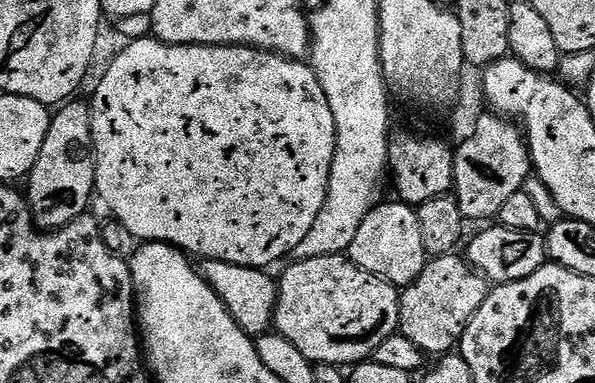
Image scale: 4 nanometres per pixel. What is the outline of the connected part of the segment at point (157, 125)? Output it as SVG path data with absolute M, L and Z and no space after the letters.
M147 38L147 39L142 39L142 40L133 40L133 41L131 41L131 42L128 42L128 43L125 43L125 44L124 44L124 46L125 46L125 48L124 48L124 49L122 49L122 50L121 50L121 52L120 52L120 53L118 53L118 54L117 54L117 56L116 56L116 57L114 57L114 58L113 58L113 60L112 60L112 65L110 65L110 66L109 66L109 68L108 68L108 69L106 69L106 70L105 70L105 72L104 72L104 77L102 77L102 78L101 78L101 80L100 80L100 85L98 85L98 86L97 86L97 88L96 88L96 93L94 93L94 94L93 94L93 96L92 96L92 100L91 100L91 99L90 99L90 107L91 107L91 109L92 109L92 145L93 145L93 146L94 146L94 150L95 150L95 151L96 151L96 191L95 191L95 195L96 195L96 196L97 196L97 197L99 197L99 199L100 199L100 196L101 196L101 198L102 198L102 199L104 199L104 204L105 204L105 206L106 206L106 207L108 207L108 208L109 208L109 210L110 210L110 211L112 211L112 212L113 212L113 214L114 214L114 215L116 215L116 220L117 220L117 222L118 222L118 223L120 223L120 224L121 224L121 226L122 226L122 227L124 227L124 228L125 228L125 230L126 230L126 231L128 231L128 232L129 232L129 234L130 234L130 235L132 235L132 236L137 236L137 238L138 238L138 239L137 239L137 241L140 241L140 242L151 242L151 243L153 243L153 244L171 244L171 245L172 245L172 247L174 247L174 248L178 248L178 249L180 249L180 251L181 251L181 252L183 252L183 253L185 253L185 254L187 254L187 255L188 255L188 256L189 256L189 257L192 257L192 258L197 258L197 257L196 257L196 256L200 256L200 257L199 257L199 259L200 259L200 260L201 260L201 261L206 261L206 260L217 260L217 261L218 261L218 262L230 262L230 263L231 263L231 264L233 264L233 265L234 265L234 266L250 266L250 267L251 267L251 268L263 268L263 269L265 269L265 270L268 270L268 269L271 269L271 267L270 267L270 266L271 266L271 264L276 264L276 263L278 263L278 262L279 262L279 260L280 260L280 259L282 259L282 258L283 258L283 256L289 256L289 257L291 257L291 256L292 256L292 255L293 255L293 253L295 253L295 251L296 251L296 247L297 247L297 246L298 246L298 242L302 242L302 238L306 238L306 234L310 234L310 230L311 230L311 229L312 229L312 227L313 227L313 226L314 226L314 222L315 222L315 221L316 221L316 219L318 219L318 214L322 214L322 206L323 206L323 205L324 205L324 203L325 203L325 202L326 202L326 198L327 198L327 197L328 197L328 187L329 187L329 186L330 186L330 166L331 166L331 165L332 165L332 163L333 163L333 162L334 162L334 150L335 150L335 149L336 149L336 127L335 127L335 126L334 126L334 114L330 114L330 102L326 102L326 94L325 94L325 93L324 93L324 91L323 91L323 90L322 90L322 86L321 86L321 85L320 85L320 83L319 83L319 82L318 82L318 78L317 78L317 77L316 77L316 72L315 72L315 71L314 71L314 70L313 70L313 68L312 68L312 66L311 66L311 63L308 63L308 62L305 62L305 61L304 61L304 60L291 60L291 58L290 58L290 57L289 57L289 56L280 56L280 55L279 55L279 54L277 54L277 53L276 53L276 52L270 52L270 51L268 51L268 49L266 49L266 48L245 48L245 47L244 47L244 45L243 45L243 44L164 44L164 43L162 43L162 41L161 41L161 40L158 40L158 39L155 39L155 38Z

